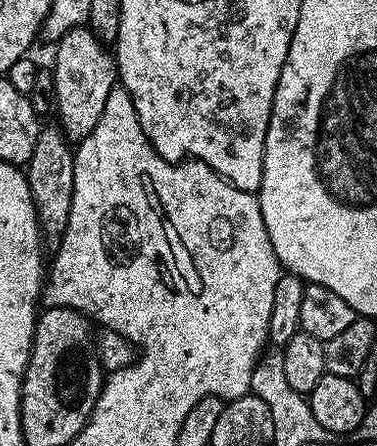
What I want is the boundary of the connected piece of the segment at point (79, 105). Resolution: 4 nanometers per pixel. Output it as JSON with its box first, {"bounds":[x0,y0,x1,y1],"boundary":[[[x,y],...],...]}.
{"bounds":[51,27,118,143],"boundary":[[[88,27],[67,31],[56,42],[55,49],[57,58],[51,66],[55,113],[57,109],[61,132],[70,142],[79,143],[95,131],[95,123],[99,123],[99,115],[103,115],[103,106],[107,104],[107,95],[118,84],[117,63],[114,54],[105,50],[108,49],[106,42],[100,41]]]}

